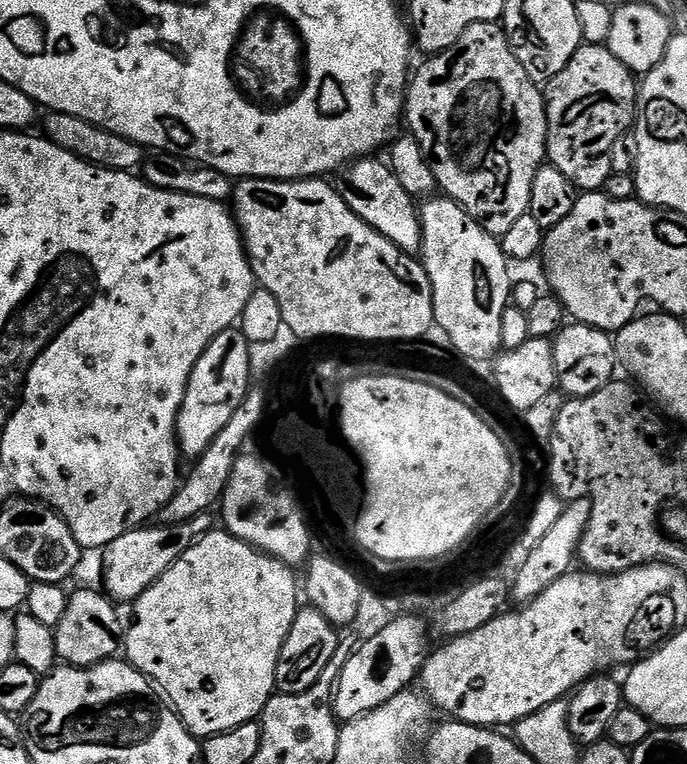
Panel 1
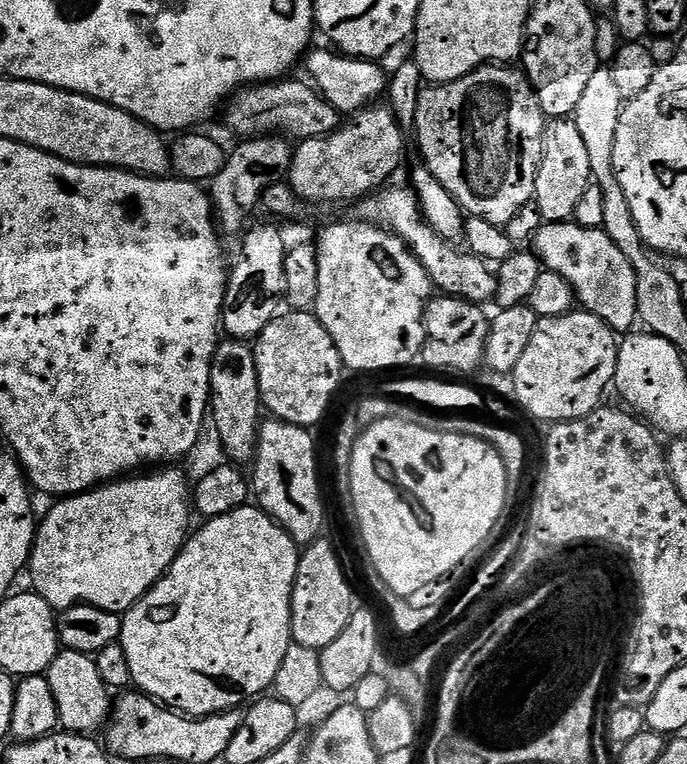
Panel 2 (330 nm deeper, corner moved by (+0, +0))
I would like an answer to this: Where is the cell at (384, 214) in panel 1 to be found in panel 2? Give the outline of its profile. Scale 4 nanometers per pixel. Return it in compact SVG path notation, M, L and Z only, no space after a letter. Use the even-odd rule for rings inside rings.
M281 78L245 86L227 101L228 124L240 138L255 138L281 132L289 137L300 136L299 139L305 141L314 140L317 136L328 136L341 127L341 113L336 112L334 106L330 106L315 87L307 83L299 84L292 79Z

